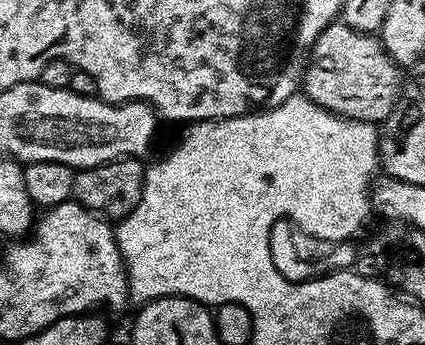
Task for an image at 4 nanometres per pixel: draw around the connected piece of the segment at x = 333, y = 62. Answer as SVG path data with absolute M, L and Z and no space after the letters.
M335 22L319 34L311 48L310 58L306 62L306 73L302 75L302 88L304 95L324 110L334 112L345 120L359 120L378 126L388 118L388 114L392 114L403 91L404 80L402 84L402 76L398 72L401 72L399 65L386 53L377 35L358 32L352 26Z

